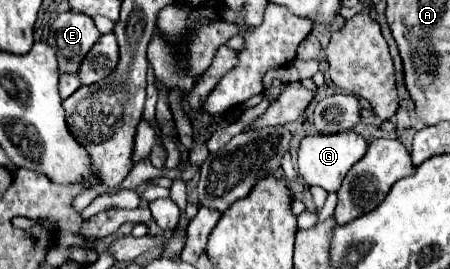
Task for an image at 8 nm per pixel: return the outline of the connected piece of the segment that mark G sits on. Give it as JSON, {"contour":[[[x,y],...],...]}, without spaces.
{"contour":[[[340,132],[332,136],[308,136],[300,142],[298,150],[298,172],[304,178],[308,186],[320,186],[326,192],[336,192],[340,188],[340,182],[344,180],[346,172],[366,154],[366,140],[358,136],[356,132]]]}

